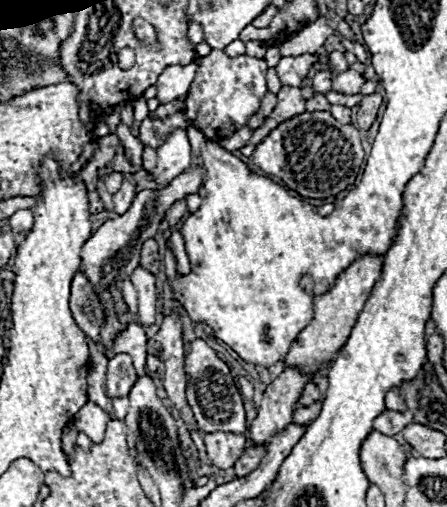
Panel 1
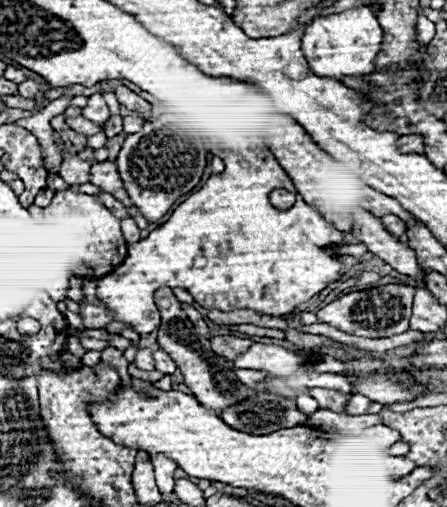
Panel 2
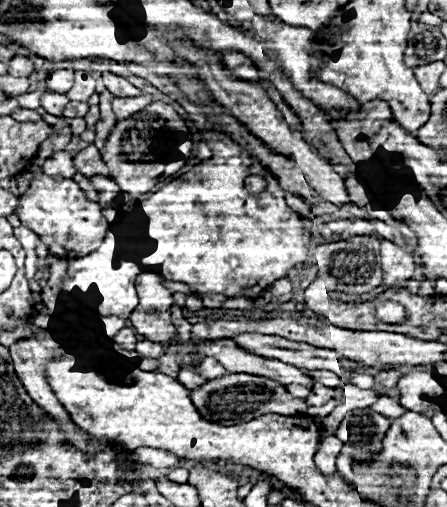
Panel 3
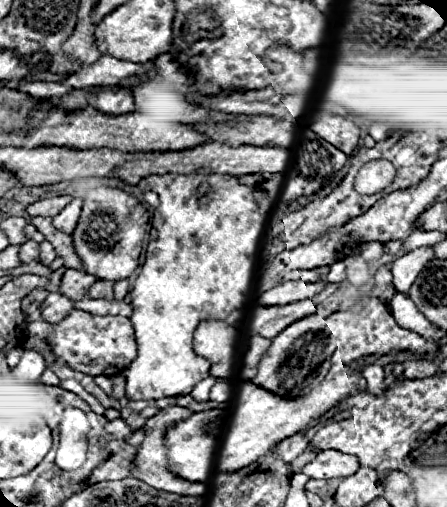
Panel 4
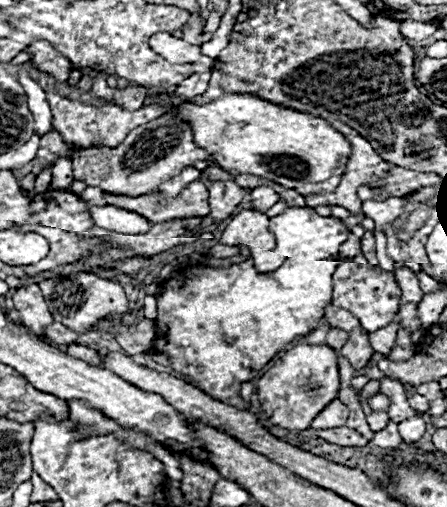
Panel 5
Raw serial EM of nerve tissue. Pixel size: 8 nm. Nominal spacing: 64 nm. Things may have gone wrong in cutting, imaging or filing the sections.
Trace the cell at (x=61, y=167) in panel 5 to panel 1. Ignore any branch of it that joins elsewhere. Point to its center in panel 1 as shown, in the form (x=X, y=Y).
(x=119, y=406)

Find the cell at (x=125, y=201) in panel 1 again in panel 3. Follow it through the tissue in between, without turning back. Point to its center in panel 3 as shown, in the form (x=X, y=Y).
(x=146, y=349)

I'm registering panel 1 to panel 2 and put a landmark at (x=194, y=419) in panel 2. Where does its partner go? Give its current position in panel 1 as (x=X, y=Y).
(x=71, y=244)

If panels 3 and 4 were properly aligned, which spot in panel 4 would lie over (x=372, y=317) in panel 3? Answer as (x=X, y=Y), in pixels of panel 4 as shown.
(x=365, y=193)

